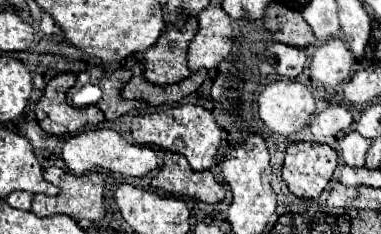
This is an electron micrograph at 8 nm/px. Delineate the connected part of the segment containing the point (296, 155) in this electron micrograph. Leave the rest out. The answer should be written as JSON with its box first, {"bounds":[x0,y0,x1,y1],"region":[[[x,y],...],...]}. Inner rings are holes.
{"bounds":[282,142,338,198],"region":[[[292,142],[284,154],[282,176],[298,198],[316,198],[322,194],[338,164],[336,152],[326,144]]]}

